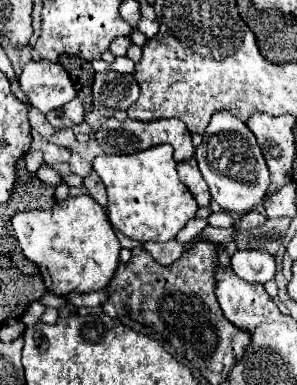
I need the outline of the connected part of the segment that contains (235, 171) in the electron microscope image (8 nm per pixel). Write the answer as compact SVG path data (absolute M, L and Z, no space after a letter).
M216 112L212 116L194 158L206 184L210 186L212 200L216 200L224 212L242 216L250 212L256 204L260 204L266 196L266 190L270 186L266 160L250 128L244 122L236 120L230 112Z

